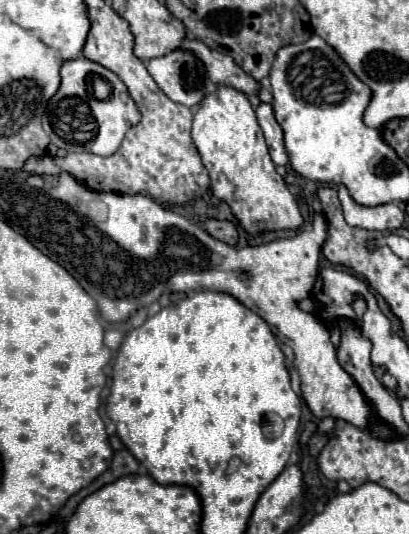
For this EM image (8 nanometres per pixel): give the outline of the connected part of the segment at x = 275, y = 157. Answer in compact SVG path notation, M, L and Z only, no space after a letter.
M261 102L257 106L257 122L265 134L265 142L267 142L267 148L269 148L269 154L271 154L271 160L275 164L287 164L287 154L285 154L285 146L283 146L283 130L281 126L277 124L275 116L273 116L273 108L271 104L265 104Z

